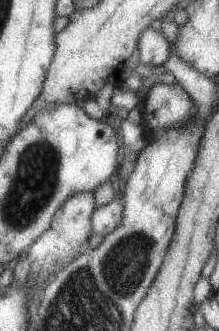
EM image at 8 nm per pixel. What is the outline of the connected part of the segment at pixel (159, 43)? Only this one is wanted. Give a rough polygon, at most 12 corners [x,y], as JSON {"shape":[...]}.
{"shape":[[151,27],[142,30],[135,55],[139,64],[160,66],[170,40]]}

